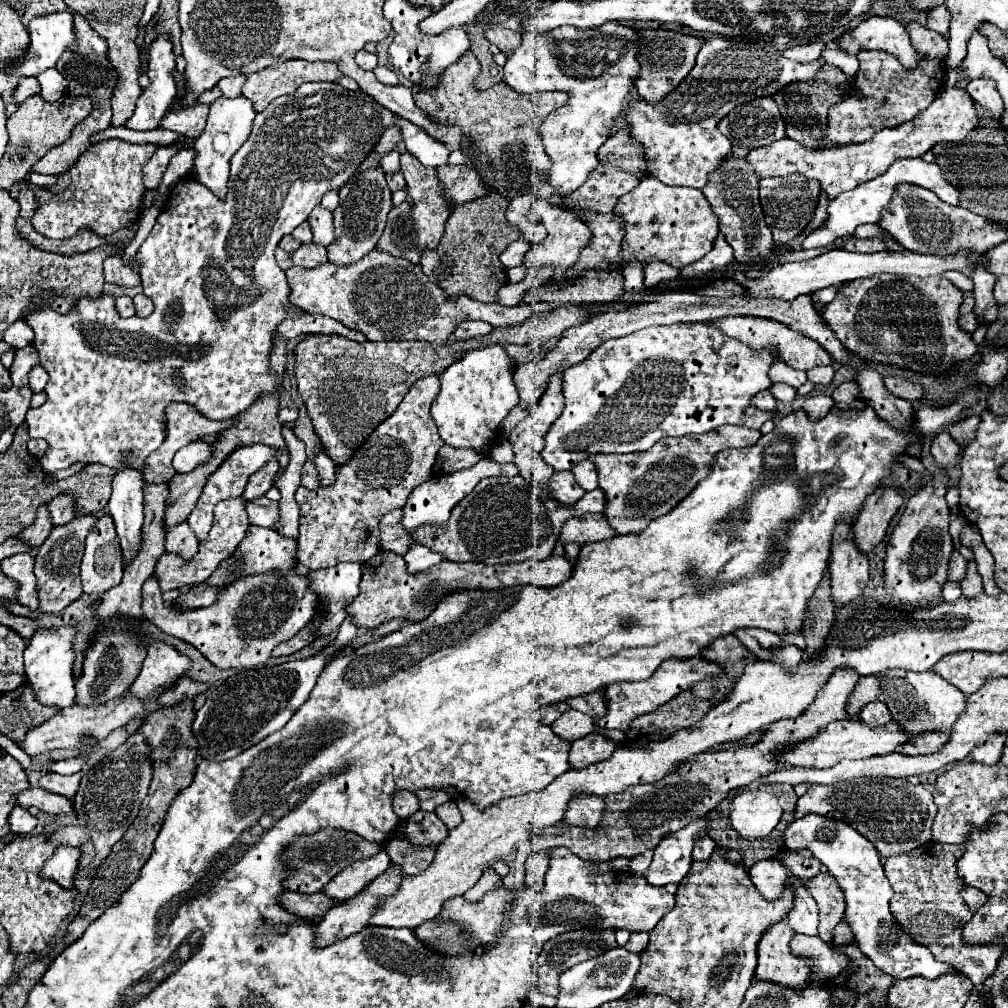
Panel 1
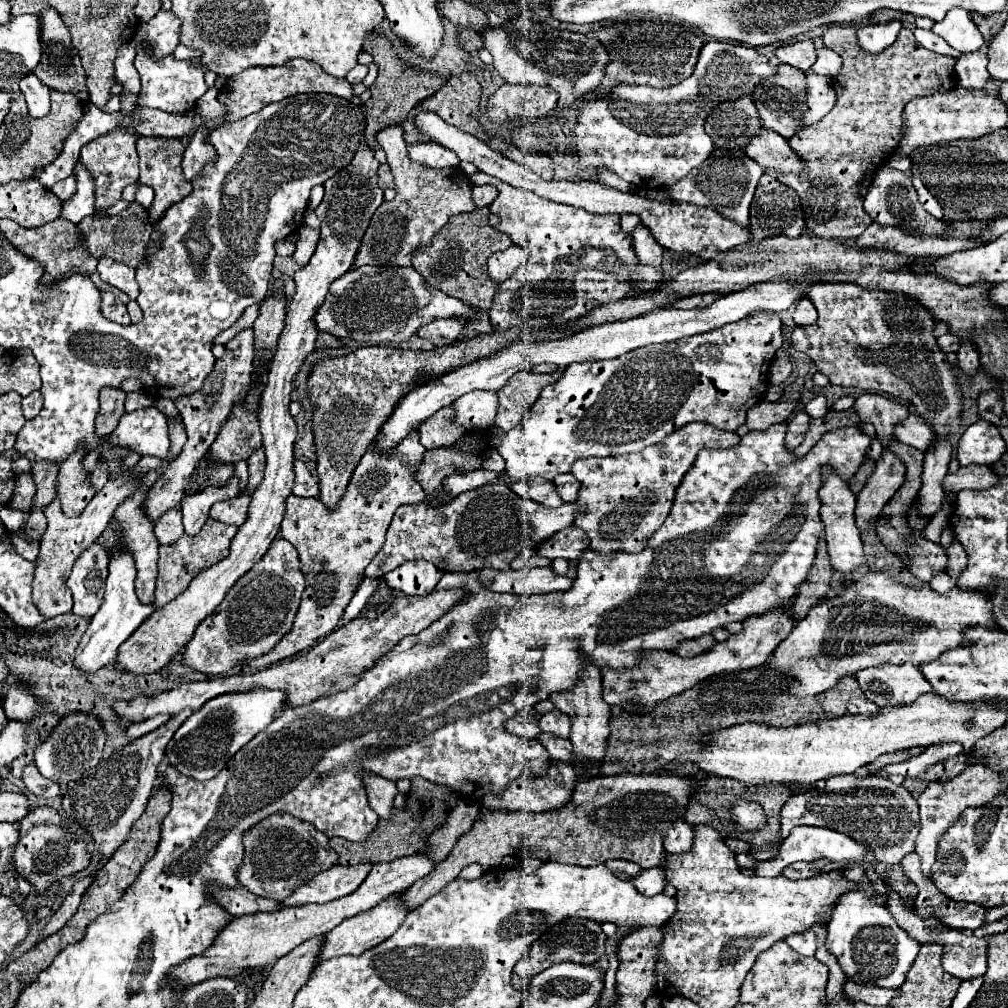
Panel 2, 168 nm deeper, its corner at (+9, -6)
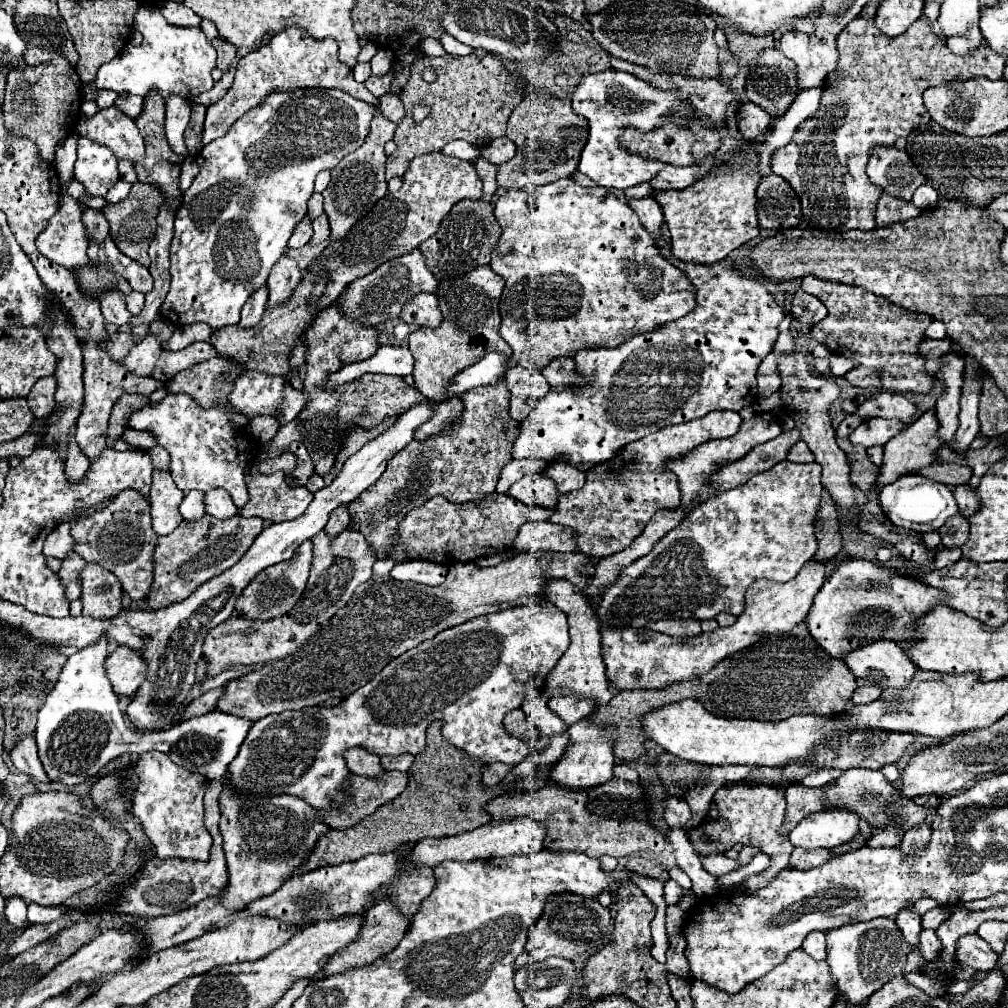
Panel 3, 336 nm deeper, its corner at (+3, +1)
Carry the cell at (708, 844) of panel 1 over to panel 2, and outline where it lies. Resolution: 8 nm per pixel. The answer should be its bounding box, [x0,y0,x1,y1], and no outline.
[664,821,694,853]

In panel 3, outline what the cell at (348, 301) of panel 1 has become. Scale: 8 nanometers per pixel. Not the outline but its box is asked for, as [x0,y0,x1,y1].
[338,250,438,326]

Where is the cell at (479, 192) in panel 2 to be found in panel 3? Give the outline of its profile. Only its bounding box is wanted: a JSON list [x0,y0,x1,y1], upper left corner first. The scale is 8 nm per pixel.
[498,90,588,188]

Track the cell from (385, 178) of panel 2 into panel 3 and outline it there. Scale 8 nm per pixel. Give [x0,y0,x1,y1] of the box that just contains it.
[386,48,524,180]

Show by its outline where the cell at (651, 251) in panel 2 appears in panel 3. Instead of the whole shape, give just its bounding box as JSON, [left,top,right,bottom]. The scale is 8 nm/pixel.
[628,194,664,240]

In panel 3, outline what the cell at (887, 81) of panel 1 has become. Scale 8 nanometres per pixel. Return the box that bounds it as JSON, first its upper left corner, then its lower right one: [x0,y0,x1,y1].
[772,18,1006,232]

